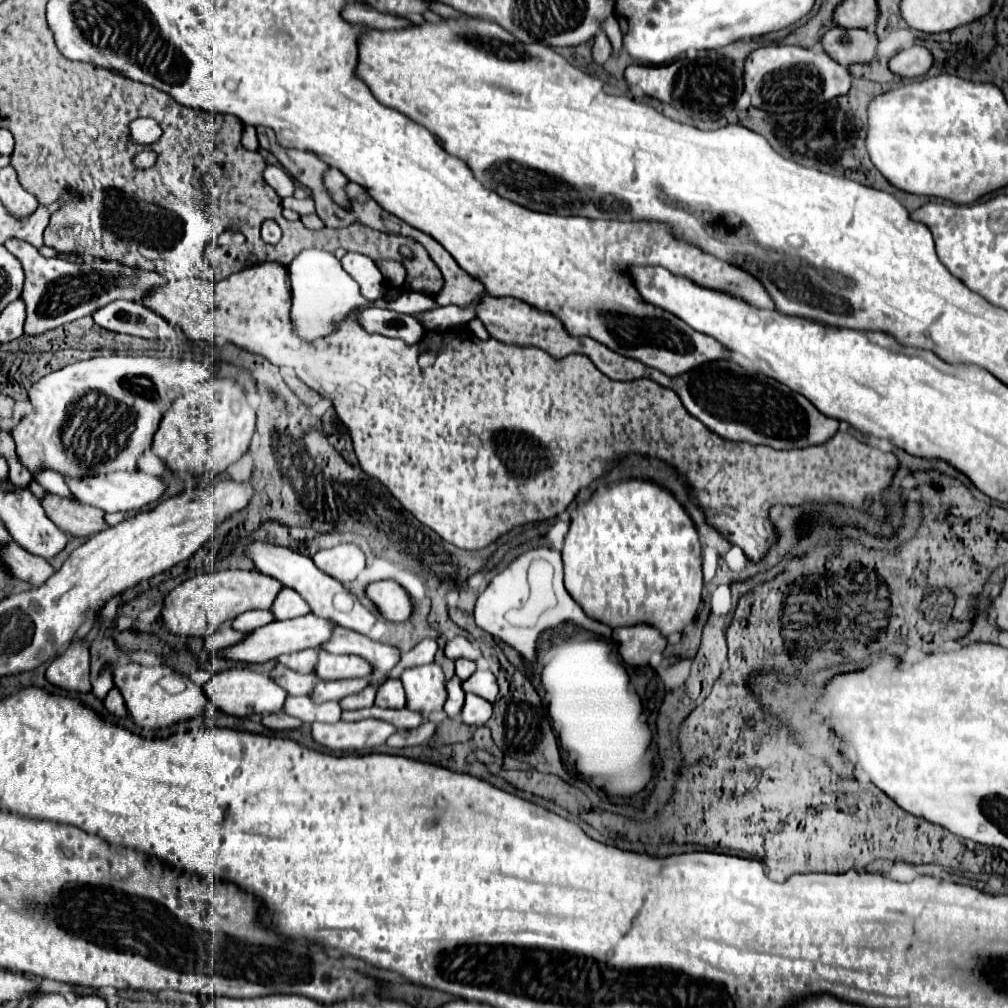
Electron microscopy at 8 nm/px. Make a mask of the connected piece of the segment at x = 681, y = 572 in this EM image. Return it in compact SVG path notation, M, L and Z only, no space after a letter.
M622 480L610 488L606 488L604 492L596 494L594 498L578 504L576 508L576 518L570 522L570 530L564 538L564 548L562 548L562 560L564 560L564 584L568 586L572 598L576 598L576 602L582 606L582 610L600 622L606 622L610 628L618 628L618 626L632 626L636 622L648 622L652 626L656 626L664 636L670 636L672 632L682 630L688 620L698 612L698 604L702 598L702 556L700 556L700 540L698 540L698 532L694 528L692 518L688 516L688 512L682 508L682 504L662 486L646 482L646 480Z

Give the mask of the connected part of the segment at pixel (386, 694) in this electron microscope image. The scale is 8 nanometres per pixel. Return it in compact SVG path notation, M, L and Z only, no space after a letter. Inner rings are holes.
M400 680L384 682L378 688L378 694L376 694L376 706L382 706L382 708L404 708L406 706L406 696L404 696L402 682Z

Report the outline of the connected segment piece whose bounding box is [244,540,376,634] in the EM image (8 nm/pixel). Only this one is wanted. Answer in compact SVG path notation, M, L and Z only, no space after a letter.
M248 540L244 552L254 562L256 570L260 570L266 576L272 576L272 578L280 580L284 586L294 588L298 594L302 594L302 598L310 604L310 608L316 616L338 622L340 626L356 630L360 634L368 634L372 630L372 626L376 624L376 616L352 592L348 592L340 582L336 582L336 580L332 580L332 576L324 574L312 562L310 556L304 556L300 552L294 552L290 548L270 544L270 542L264 542L264 540Z

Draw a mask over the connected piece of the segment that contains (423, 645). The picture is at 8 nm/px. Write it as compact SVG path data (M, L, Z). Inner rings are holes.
M422 640L414 650L410 650L408 654L402 654L402 662L392 670L392 672L394 672L392 678L398 678L400 672L402 672L406 666L410 666L410 664L416 666L416 664L428 664L428 662L432 662L436 650L438 650L436 640Z

